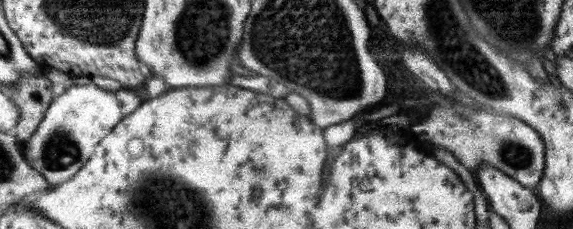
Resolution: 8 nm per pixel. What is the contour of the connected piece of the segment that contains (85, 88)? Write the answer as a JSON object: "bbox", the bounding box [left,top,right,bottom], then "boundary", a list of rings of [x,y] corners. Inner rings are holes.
{"bbox":[21,82,122,185],"boundary":[[[93,82],[87,85],[68,84],[64,93],[51,100],[32,136],[21,144],[22,154],[49,185],[62,184],[77,174],[122,117],[121,102],[112,91],[106,91]]]}

